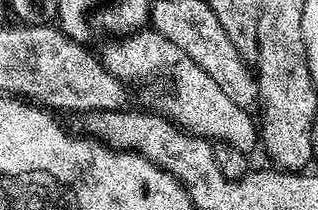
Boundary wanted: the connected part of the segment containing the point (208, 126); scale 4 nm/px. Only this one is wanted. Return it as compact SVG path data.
M140 30L126 36L111 38L101 53L103 68L109 70L123 84L140 84L143 91L152 98L150 107L162 114L172 124L178 124L184 132L201 136L212 142L222 142L242 152L254 153L257 148L257 120L246 108L237 106L230 98L225 98L221 86L201 70L169 38L154 30Z

